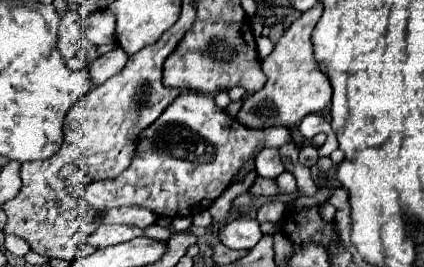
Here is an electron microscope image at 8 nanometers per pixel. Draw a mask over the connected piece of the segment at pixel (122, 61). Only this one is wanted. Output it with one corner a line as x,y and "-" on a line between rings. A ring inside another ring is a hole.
116,45
116,49
108,51
106,55
98,57
96,61
92,61
90,73
92,73
92,83
94,85
102,85
106,79
120,73
126,67
128,53
124,53
124,49
120,49
120,47
122,45

